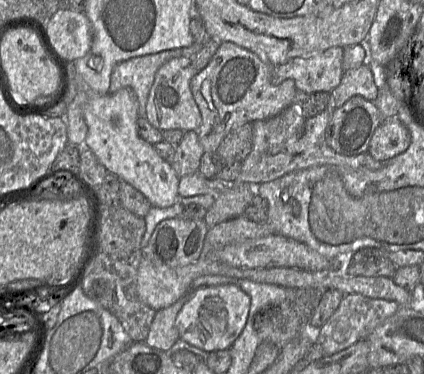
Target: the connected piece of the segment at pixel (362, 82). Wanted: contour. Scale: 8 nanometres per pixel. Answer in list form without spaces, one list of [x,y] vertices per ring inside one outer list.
[[[363,64],[343,73],[340,84],[330,93],[327,107],[333,111],[344,105],[353,96],[361,96],[374,102],[378,94],[379,90],[372,71],[368,65]]]

